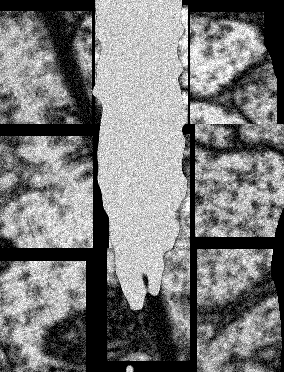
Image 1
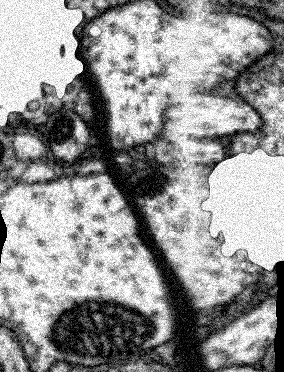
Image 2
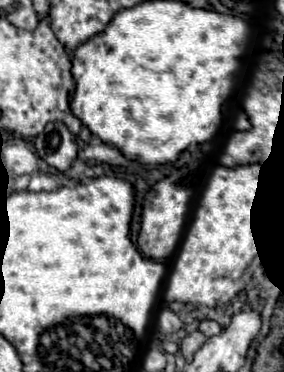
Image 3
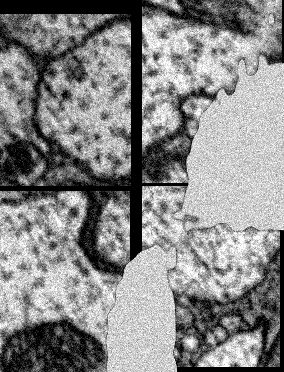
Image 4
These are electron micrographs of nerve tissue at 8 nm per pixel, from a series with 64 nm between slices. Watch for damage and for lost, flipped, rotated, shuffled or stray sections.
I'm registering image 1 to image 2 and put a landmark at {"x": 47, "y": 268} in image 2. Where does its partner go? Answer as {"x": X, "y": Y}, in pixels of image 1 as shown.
{"x": 47, "y": 279}

